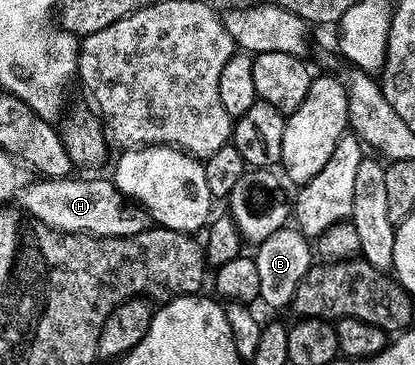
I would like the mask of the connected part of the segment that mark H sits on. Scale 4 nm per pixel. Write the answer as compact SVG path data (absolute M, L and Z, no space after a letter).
M41 178L29 182L20 192L18 203L31 218L50 225L54 231L69 231L79 235L126 237L142 233L150 225L147 211L124 198L111 178L108 179Z

